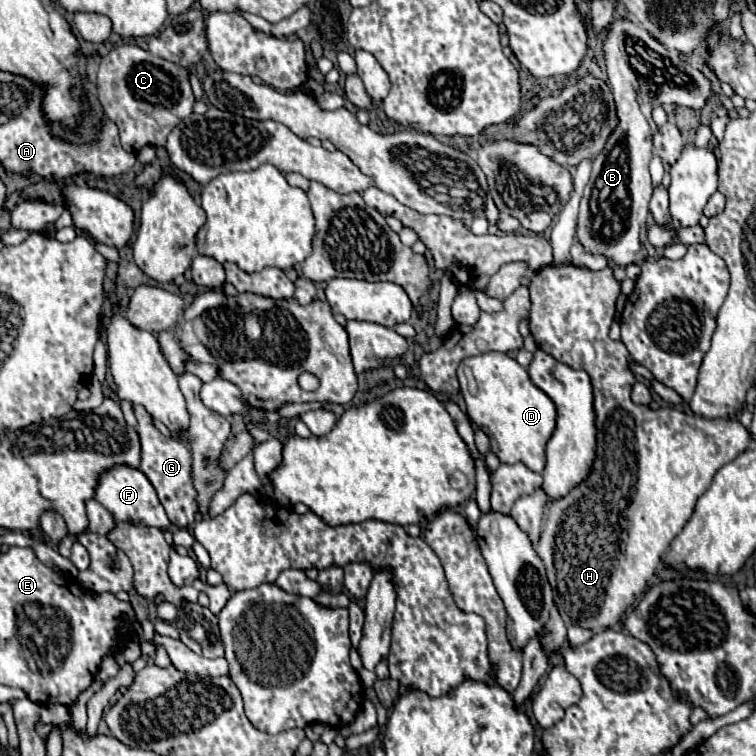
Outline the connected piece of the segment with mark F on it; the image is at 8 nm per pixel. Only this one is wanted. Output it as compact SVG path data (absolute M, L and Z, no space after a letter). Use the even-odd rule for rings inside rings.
M114 466L106 474L102 474L102 478L98 480L98 486L96 486L96 500L106 510L110 510L116 520L130 522L130 524L136 524L136 526L154 526L154 528L160 528L160 530L168 530L172 526L166 512L164 512L164 506L160 504L160 500L156 496L154 486L136 468Z

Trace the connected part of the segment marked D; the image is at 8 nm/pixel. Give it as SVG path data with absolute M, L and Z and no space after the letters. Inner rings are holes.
M486 352L460 362L458 382L466 400L468 416L490 438L492 452L500 462L524 462L530 470L542 472L546 464L544 448L556 426L556 406L538 386L532 384L528 372L508 354ZM472 380L476 390L472 390Z

